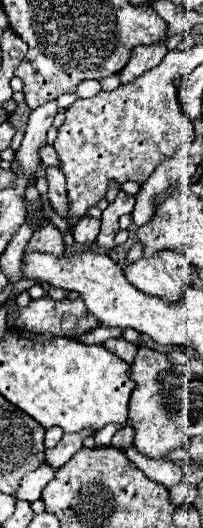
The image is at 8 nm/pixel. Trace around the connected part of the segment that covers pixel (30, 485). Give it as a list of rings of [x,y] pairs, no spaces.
[[[42,463],[38,469],[30,471],[28,475],[24,475],[22,483],[20,483],[20,491],[16,493],[16,499],[26,499],[26,501],[36,501],[42,497],[42,489],[44,485],[56,475],[56,469],[48,463]]]

